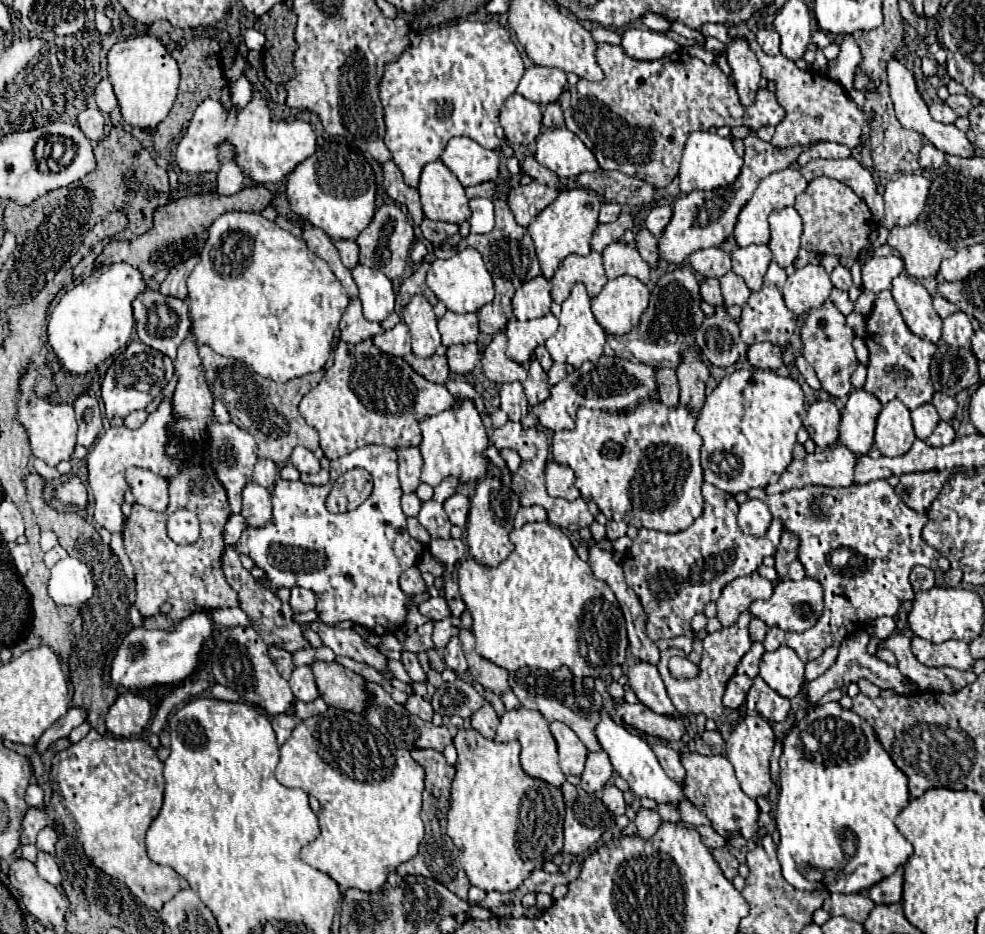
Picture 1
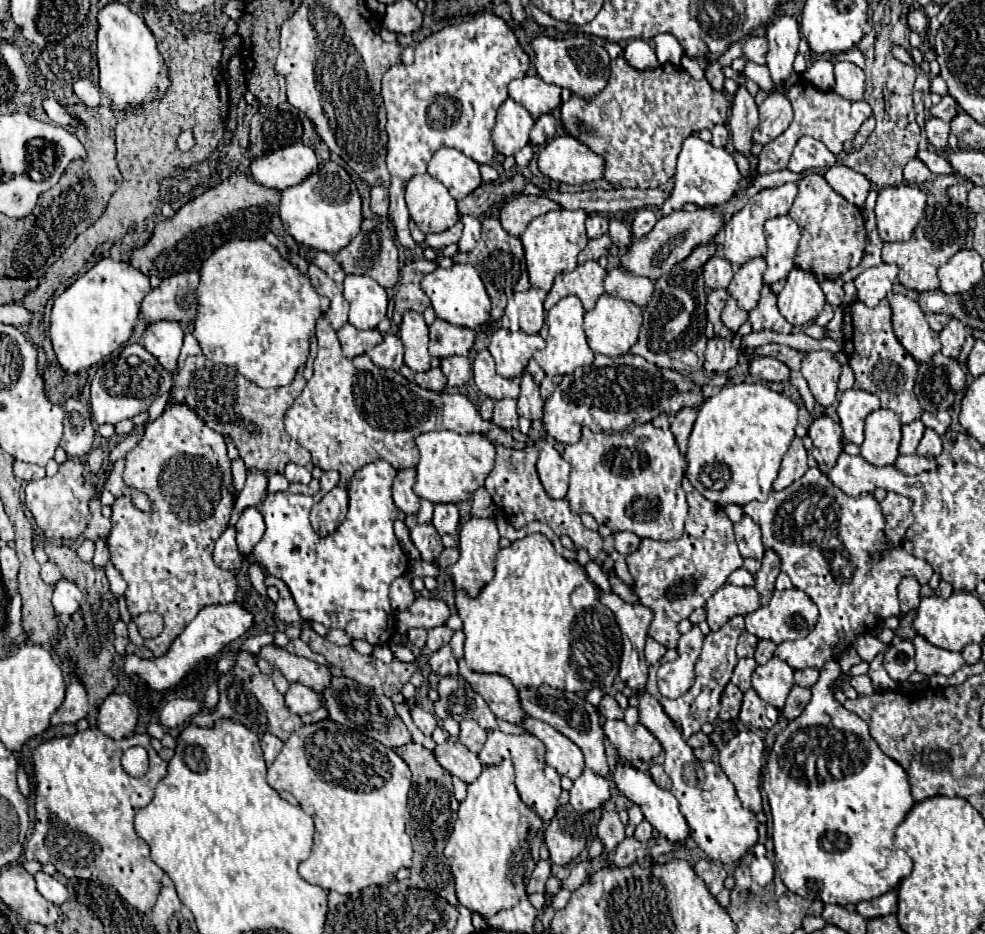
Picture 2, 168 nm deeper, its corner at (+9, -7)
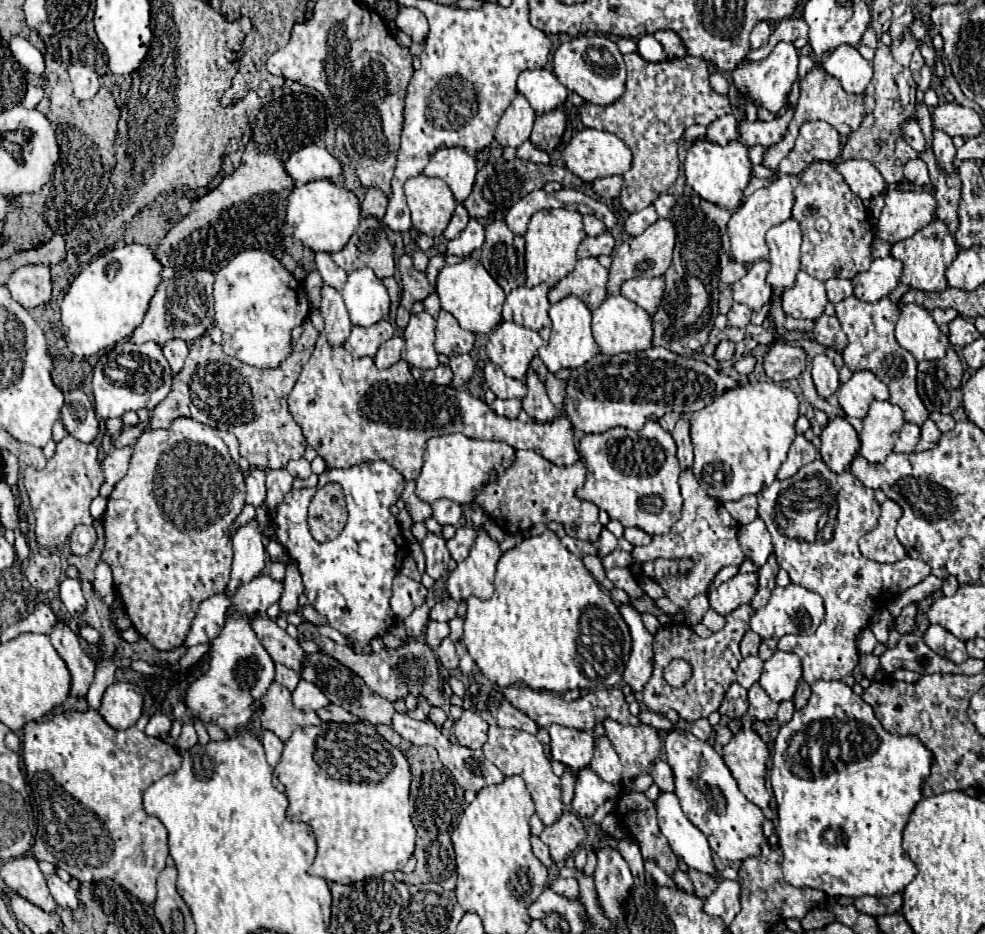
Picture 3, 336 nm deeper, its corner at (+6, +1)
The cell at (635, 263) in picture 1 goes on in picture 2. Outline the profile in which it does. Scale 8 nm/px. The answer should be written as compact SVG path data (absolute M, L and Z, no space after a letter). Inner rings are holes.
M615 267L605 277L605 291L613 297L645 307L653 297L653 281L647 277L631 277L623 273L621 267Z

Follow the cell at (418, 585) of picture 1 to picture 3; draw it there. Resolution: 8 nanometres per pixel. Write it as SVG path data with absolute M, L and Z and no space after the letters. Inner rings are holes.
M398 573L394 577L394 587L392 587L392 597L390 597L390 607L398 619L408 617L416 607L424 603L426 597L426 587L422 583L416 583L410 577L404 577Z

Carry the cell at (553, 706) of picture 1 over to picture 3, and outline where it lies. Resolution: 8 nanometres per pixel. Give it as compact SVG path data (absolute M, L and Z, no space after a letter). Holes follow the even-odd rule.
M594 735L594 757L592 757L590 769L608 783L618 783L620 781L622 765L620 765L618 755L616 755L616 751L610 745L606 735L602 735L602 737Z

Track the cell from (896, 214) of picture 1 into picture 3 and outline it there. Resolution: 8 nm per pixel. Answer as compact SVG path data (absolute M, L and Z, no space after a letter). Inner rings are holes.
M888 189L884 203L876 235L888 243L912 237L918 229L926 227L936 213L936 199L928 191Z

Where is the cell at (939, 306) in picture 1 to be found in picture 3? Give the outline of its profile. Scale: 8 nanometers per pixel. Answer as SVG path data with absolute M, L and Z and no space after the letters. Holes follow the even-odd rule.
M934 309L930 315L934 317L934 321L938 323L938 327L940 327L944 333L948 331L948 323L958 317L958 313L956 313L954 309Z

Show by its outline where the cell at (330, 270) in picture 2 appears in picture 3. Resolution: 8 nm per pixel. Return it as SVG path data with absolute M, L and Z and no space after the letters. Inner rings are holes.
M316 253L316 269L320 271L326 285L330 285L330 287L334 287L338 291L344 287L346 271L340 269L338 265L334 265L330 253Z

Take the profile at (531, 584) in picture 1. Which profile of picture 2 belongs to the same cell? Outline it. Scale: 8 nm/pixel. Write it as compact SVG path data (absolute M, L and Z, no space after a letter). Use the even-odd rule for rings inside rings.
M533 533L533 535L527 535L523 539L517 539L513 541L507 549L501 549L497 559L495 559L495 577L491 583L487 583L483 587L483 591L479 593L479 597L475 599L469 599L463 591L457 591L455 595L455 605L459 607L459 617L463 619L463 633L465 633L465 661L467 665L477 671L477 673L497 673L497 675L505 675L513 681L513 685L517 689L527 689L527 687L541 687L541 685L549 685L549 687L555 687L555 689L561 689L561 691L591 691L595 687L601 687L601 689L609 689L613 685L613 679L615 675L619 673L619 661L621 661L621 631L619 631L619 625L613 617L613 613L599 601L599 589L595 587L595 583L587 577L585 569L577 563L569 563L567 559L563 559L555 547L551 545L551 541L541 535L541 533Z

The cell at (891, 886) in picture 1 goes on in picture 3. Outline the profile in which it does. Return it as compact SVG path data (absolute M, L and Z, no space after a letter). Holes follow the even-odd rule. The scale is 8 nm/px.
M894 893L890 897L858 897L854 901L854 907L862 913L872 915L872 917L886 915L886 913L896 913L902 907L902 895Z

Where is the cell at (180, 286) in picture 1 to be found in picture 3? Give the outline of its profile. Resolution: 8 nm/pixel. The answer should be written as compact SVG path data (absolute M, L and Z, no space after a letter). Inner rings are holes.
M206 269L176 271L172 279L162 281L150 301L142 325L132 333L132 343L156 341L158 345L164 345L170 339L194 341L200 335L204 335L212 327L212 319L214 319L212 283L214 283L214 275Z

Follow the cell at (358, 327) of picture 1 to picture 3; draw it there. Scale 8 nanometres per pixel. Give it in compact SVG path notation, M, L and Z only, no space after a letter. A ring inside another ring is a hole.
M378 321L372 327L352 327L350 337L344 347L352 357L374 357L378 347L394 335L394 329L388 321Z

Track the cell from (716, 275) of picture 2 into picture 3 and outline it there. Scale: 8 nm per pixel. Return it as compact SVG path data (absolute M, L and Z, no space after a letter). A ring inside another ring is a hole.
M728 261L728 263L722 267L722 271L720 271L720 281L722 281L724 285L732 285L732 283L738 281L740 277L744 277L744 273L746 273L746 267L744 267L742 263L738 263L738 261Z

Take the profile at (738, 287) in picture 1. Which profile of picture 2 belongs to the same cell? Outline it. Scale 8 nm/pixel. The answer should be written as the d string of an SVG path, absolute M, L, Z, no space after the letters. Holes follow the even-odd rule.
M729 297L729 299L727 299L727 305L725 305L723 313L721 313L721 321L725 323L725 327L727 327L729 331L737 333L737 329L747 321L747 317L749 317L747 311L739 309L739 307L737 307L737 301L735 301L733 297Z

